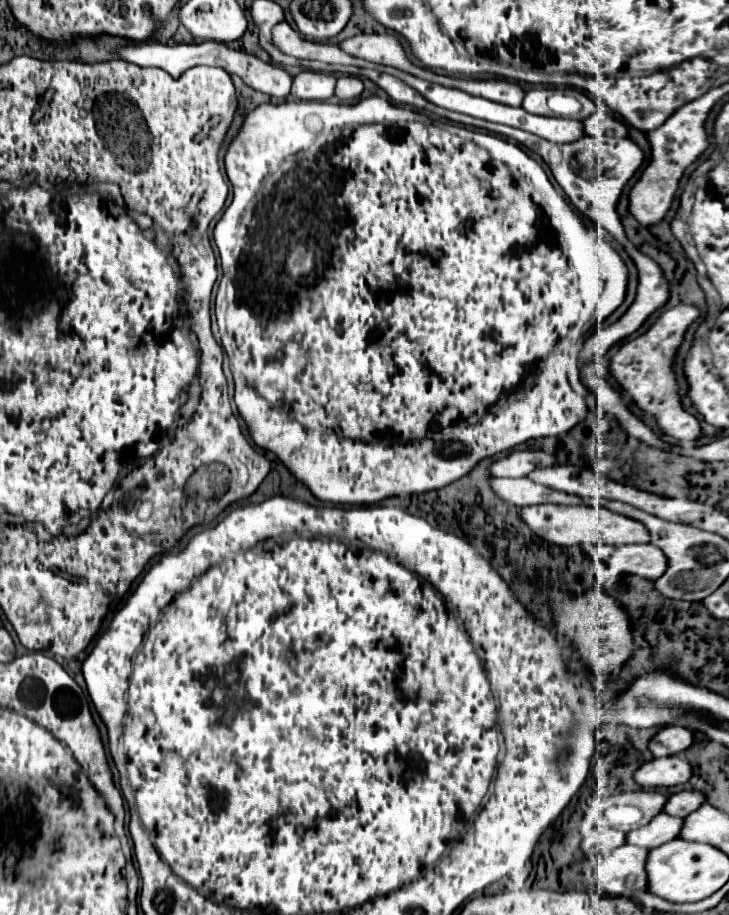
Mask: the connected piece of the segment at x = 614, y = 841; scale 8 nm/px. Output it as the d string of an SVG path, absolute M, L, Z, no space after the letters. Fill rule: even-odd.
M594 829L584 837L582 849L590 859L594 859L594 855L598 855L598 853L608 855L612 849L616 849L624 843L626 843L626 833L624 831L618 831L618 829L598 831L598 829Z

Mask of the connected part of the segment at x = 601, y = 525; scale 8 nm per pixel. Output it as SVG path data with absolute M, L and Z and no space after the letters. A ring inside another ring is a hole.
M530 505L520 509L520 517L526 521L526 525L536 533L538 537L570 547L580 543L606 543L606 545L628 545L628 543L650 543L648 529L636 521L628 519L624 515L618 515L610 509L596 507L596 505L578 505L578 507L566 507L566 505Z

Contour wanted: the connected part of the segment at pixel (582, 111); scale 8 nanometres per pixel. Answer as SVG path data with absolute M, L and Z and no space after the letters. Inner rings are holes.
M534 86L526 93L522 107L528 113L543 117L562 117L583 121L595 111L595 105L587 96L573 88L548 88Z

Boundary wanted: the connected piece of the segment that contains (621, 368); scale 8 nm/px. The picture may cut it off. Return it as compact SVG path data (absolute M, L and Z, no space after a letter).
M678 305L664 311L644 335L624 343L610 361L610 371L618 387L624 389L626 395L632 397L642 411L652 415L660 431L672 435L678 441L696 439L700 435L698 417L682 407L682 401L678 397L678 381L672 369L676 351L684 341L684 333L698 319L698 315L700 309L694 305Z

